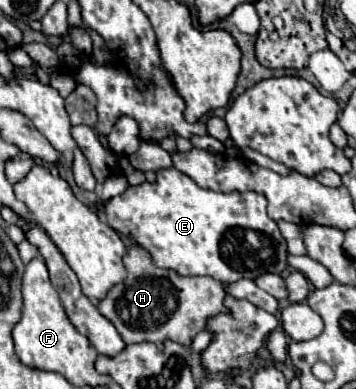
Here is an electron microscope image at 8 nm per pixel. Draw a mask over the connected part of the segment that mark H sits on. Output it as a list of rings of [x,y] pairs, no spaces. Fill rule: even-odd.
[[[136,244],[130,246],[128,254],[124,256],[124,266],[128,270],[126,280],[108,292],[108,296],[98,304],[98,310],[114,324],[126,344],[154,342],[156,346],[162,346],[162,342],[168,338],[188,348],[194,336],[206,330],[206,322],[210,318],[230,314],[230,310],[224,306],[224,284],[216,282],[214,278],[182,278],[172,270],[162,270],[154,266],[150,254]]]

